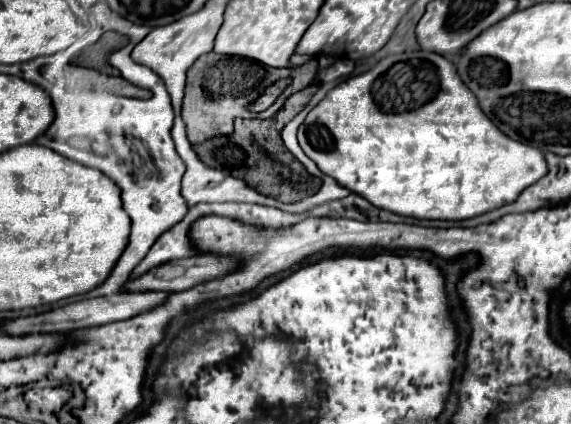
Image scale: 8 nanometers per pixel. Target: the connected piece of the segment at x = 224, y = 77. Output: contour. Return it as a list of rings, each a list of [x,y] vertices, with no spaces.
[[[218,53],[202,55],[192,69],[188,71],[188,83],[186,83],[186,95],[182,103],[182,119],[186,123],[186,133],[190,143],[202,143],[216,135],[230,135],[234,117],[252,117],[252,113],[246,111],[246,105],[252,103],[266,85],[272,85],[278,79],[291,77],[290,84],[283,93],[293,95],[304,89],[316,79],[318,73],[318,59],[312,58],[302,67],[292,69],[272,69],[258,61],[250,61],[244,57],[224,57]]]

